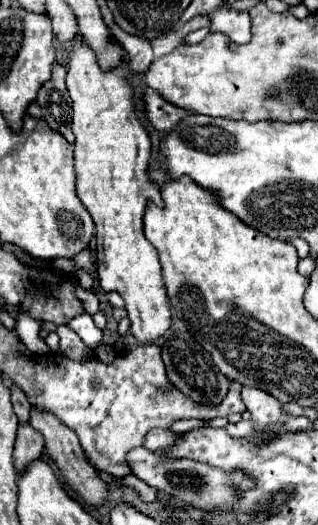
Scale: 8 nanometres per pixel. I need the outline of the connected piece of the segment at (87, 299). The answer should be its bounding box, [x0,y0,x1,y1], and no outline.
[76,288,98,314]

